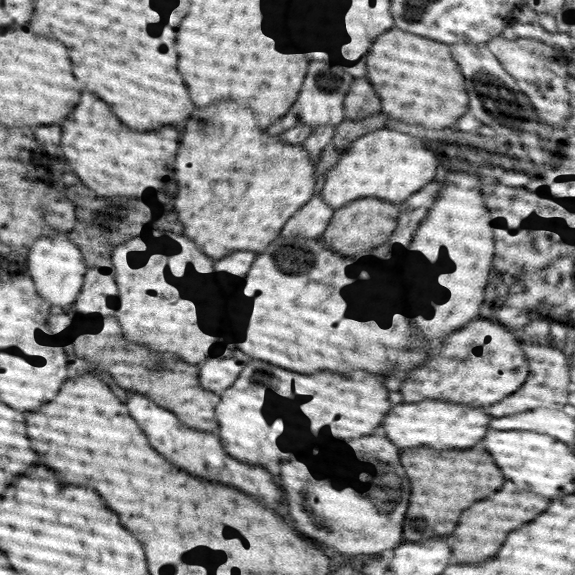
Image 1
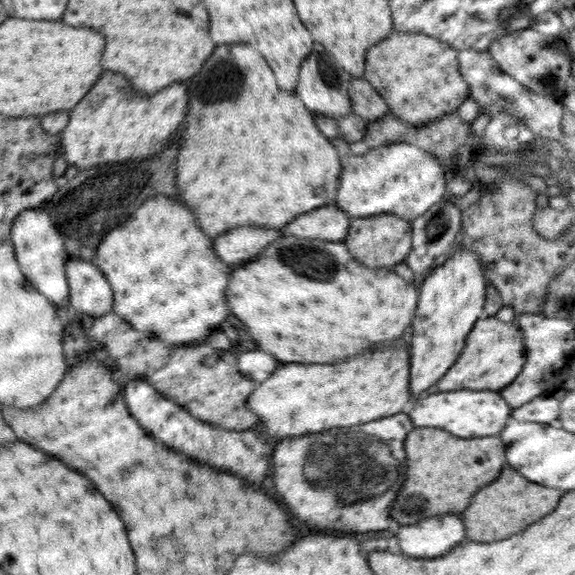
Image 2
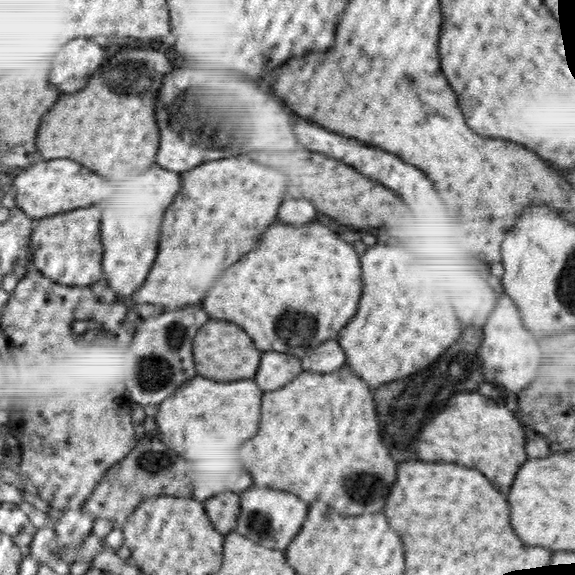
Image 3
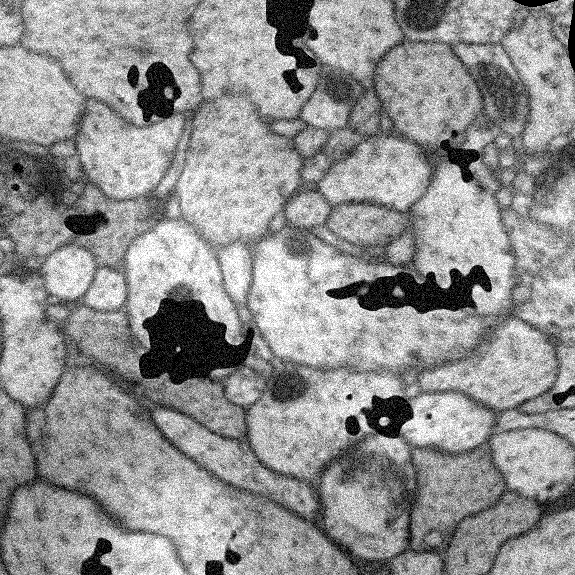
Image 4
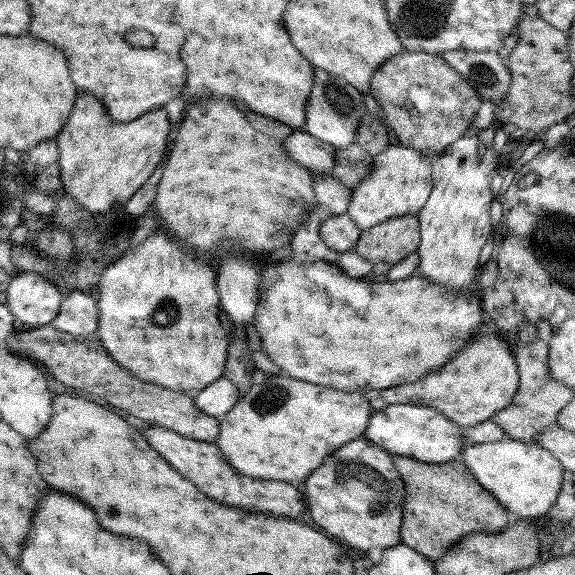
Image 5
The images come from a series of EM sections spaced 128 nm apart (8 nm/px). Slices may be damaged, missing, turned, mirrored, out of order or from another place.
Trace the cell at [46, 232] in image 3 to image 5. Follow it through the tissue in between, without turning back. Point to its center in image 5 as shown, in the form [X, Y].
[483, 378]

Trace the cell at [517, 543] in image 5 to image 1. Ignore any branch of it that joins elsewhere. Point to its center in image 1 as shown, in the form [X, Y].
[483, 529]

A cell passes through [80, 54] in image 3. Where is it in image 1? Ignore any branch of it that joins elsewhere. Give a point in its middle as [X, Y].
[416, 563]

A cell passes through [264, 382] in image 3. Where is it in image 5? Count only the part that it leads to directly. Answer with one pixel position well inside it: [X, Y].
[341, 234]

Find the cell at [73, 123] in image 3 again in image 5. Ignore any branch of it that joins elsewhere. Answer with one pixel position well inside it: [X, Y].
[442, 501]

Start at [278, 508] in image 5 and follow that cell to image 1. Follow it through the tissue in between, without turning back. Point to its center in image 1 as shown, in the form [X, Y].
[200, 453]

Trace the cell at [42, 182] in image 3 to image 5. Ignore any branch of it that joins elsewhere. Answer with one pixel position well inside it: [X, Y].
[417, 432]

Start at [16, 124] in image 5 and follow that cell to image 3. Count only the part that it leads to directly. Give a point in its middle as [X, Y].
[567, 501]

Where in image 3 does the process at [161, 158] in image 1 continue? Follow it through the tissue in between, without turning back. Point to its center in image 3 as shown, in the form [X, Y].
[469, 432]

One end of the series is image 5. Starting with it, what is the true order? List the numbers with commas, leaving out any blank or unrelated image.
5, 4, 1, 2, 3

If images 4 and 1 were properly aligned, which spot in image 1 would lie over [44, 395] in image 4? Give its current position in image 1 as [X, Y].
[45, 415]

